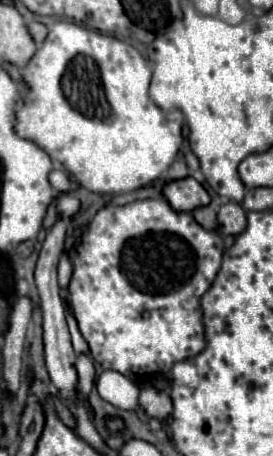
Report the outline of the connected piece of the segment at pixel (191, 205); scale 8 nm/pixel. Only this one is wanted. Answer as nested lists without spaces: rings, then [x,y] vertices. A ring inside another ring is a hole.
[[[193,177],[179,179],[173,181],[171,185],[165,185],[163,195],[167,197],[167,201],[171,201],[171,207],[175,211],[185,211],[185,213],[191,213],[193,209],[211,203],[211,197],[205,191],[205,187],[197,183]]]

